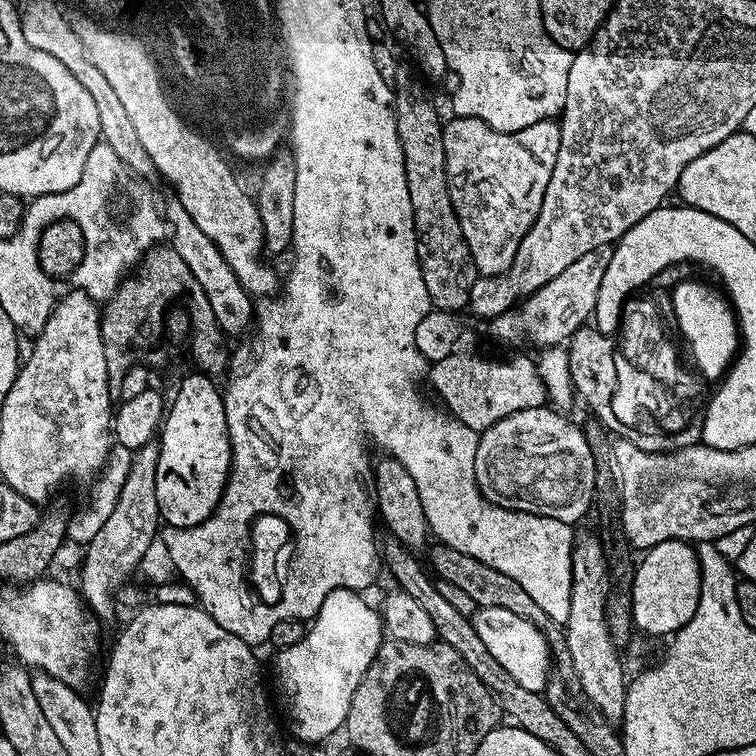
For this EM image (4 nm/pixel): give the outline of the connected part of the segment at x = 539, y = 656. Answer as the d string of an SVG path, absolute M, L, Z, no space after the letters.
M498 606L477 608L474 623L478 638L482 638L486 650L494 654L494 659L516 679L518 686L543 693L548 684L548 675L552 673L552 649L548 647L548 640L540 628L534 626L534 622L514 614L514 610Z

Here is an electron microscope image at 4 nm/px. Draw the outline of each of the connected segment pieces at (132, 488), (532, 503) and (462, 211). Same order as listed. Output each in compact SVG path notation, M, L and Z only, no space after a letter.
M156 442L133 451L130 472L122 485L121 493L118 494L114 510L98 534L94 535L93 540L86 546L85 552L88 553L85 554L84 565L80 568L78 591L93 617L101 621L110 619L112 611L118 608L120 589L133 579L139 563L142 562L142 556L150 547L150 542L158 536L158 529L162 524L156 489L159 453L160 445Z
M551 406L518 410L479 433L474 444L472 471L478 482L481 496L492 504L515 512L529 512L546 518L558 518L575 525L593 507L595 494L594 457L579 423L571 424L563 411Z
M453 115L451 119L444 124L442 134L450 202L454 206L454 214L460 219L460 229L470 246L477 273L501 276L514 262L514 254L522 238L530 226L534 226L538 210L542 210L542 198L546 194L546 186L550 186L554 162L558 162L560 126L555 119L550 119L528 124L526 130L499 132L478 118Z

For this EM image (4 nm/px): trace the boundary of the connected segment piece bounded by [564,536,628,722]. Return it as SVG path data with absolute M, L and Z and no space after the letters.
M584 536L575 541L572 546L572 567L570 569L570 618L566 625L564 637L570 650L570 658L574 661L574 670L578 670L578 679L582 681L582 690L586 690L586 698L598 706L598 710L607 720L620 722L624 719L624 703L628 693L628 680L624 676L624 664L620 661L621 653L616 650L610 640L607 629L606 598L608 588L608 564L604 557L601 541L595 536Z

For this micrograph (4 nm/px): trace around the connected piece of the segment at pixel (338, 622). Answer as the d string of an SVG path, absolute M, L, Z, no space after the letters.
M336 588L326 594L302 642L294 642L294 646L278 652L280 669L276 676L288 691L292 732L311 746L319 745L327 736L344 728L350 714L350 698L354 698L358 682L362 682L386 639L381 613L377 609L375 612L360 596L363 595L351 588Z

